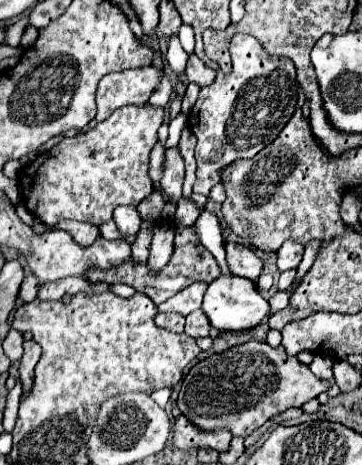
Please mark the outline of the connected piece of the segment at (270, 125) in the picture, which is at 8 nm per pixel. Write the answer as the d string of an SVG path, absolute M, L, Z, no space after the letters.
M234 36L230 42L230 56L234 70L228 76L224 76L222 70L216 70L216 80L200 90L200 96L188 114L188 128L198 138L194 192L204 196L220 182L220 170L224 166L258 154L276 140L296 110L298 80L274 78L274 60L264 60L264 48L260 48L260 42L254 36Z

